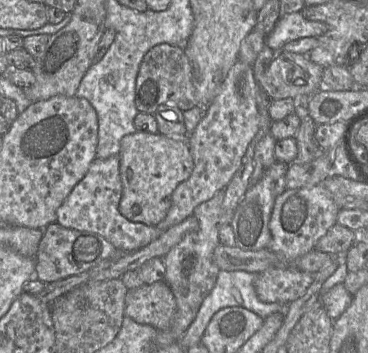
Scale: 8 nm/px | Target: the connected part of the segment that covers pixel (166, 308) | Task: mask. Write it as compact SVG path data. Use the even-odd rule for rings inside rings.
M163 281L143 284L128 289L125 296L124 314L140 324L148 324L158 331L170 328L176 312L176 300Z

